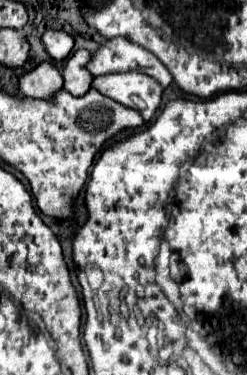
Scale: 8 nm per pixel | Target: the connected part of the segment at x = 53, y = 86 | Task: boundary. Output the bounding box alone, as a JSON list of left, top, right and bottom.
[18,62,62,100]

